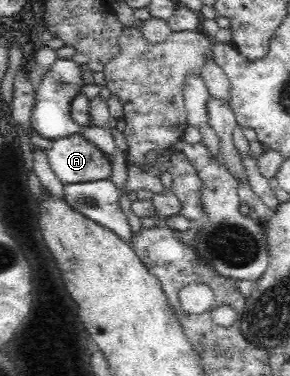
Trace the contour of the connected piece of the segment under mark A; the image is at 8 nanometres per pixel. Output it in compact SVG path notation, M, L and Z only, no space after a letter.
M78 134L53 140L46 153L49 167L64 185L104 180L111 174L103 153Z

